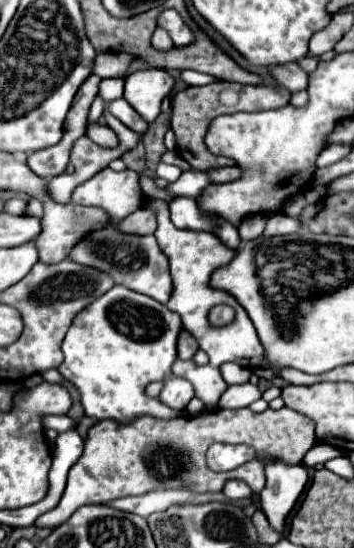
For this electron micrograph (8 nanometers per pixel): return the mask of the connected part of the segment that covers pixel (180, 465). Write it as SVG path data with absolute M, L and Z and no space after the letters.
M244 407L244 409L212 409L198 417L178 417L178 419L170 419L170 421L162 421L162 419L154 419L154 417L138 417L130 425L120 425L116 421L98 421L88 431L82 457L70 467L68 485L64 489L60 503L52 511L40 515L36 519L36 525L54 529L54 527L62 525L64 521L68 521L70 515L82 505L106 503L106 501L112 501L118 497L128 497L128 495L144 495L144 493L156 491L156 489L188 489L192 493L218 493L218 491L222 491L226 481L240 479L248 485L260 483L260 485L250 485L254 489L254 493L260 493L262 483L264 483L264 467L236 467L228 473L216 473L216 471L208 469L208 465L206 465L208 447L212 443L248 443L262 455L280 457L282 461L288 461L294 465L294 463L300 463L304 459L304 455L314 447L314 439L316 439L314 421L294 409L288 409L288 407L282 407L280 411L266 409L264 413L254 413L248 407Z

